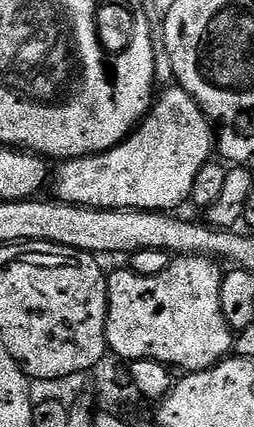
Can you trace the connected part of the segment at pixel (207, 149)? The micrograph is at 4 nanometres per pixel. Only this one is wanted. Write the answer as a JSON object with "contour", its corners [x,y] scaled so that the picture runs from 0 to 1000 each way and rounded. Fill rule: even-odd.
{"contour":[[[657,201],[606,227],[563,283],[476,335],[362,365],[248,375],[193,422],[193,450],[244,478],[382,492],[508,492],[512,496],[650,496],[705,492],[748,471],[760,424],[791,389],[835,372],[854,347],[854,309],[791,248],[724,206]]]}

